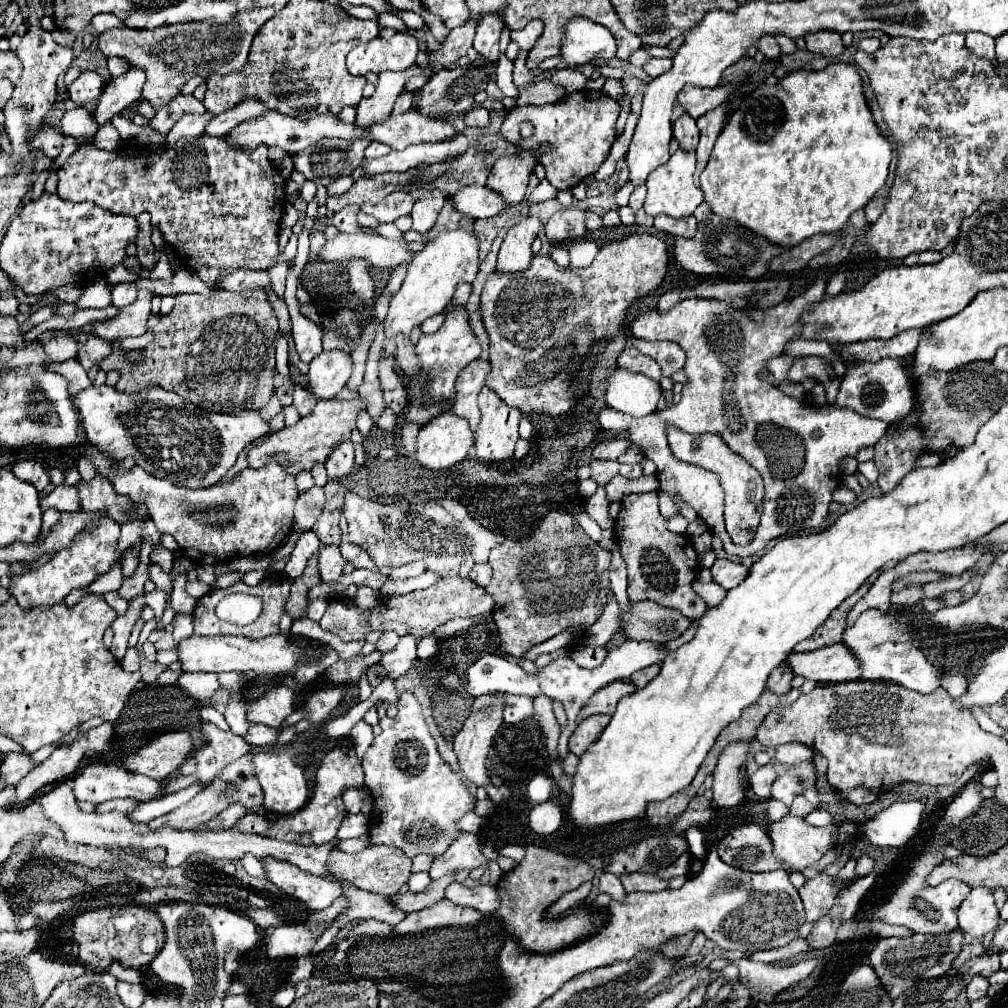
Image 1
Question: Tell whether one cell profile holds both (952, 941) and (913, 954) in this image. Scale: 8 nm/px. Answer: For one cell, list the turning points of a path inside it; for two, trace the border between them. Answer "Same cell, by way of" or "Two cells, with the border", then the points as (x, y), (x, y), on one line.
Same cell, by way of (948, 949)

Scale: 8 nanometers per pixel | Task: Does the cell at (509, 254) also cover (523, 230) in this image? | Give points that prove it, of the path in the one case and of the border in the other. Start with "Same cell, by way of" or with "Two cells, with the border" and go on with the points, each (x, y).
Same cell, by way of (516, 242)

